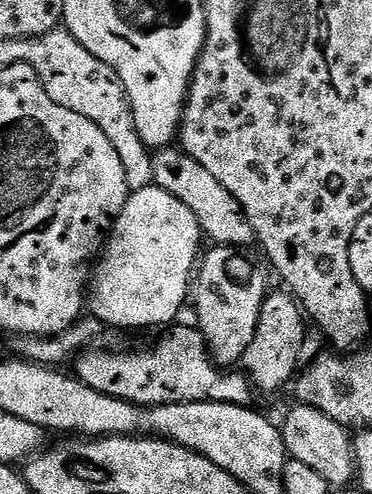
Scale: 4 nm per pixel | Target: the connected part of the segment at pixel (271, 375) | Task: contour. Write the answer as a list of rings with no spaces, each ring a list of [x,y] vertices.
[[[267,294],[260,313],[260,325],[256,329],[256,337],[252,337],[252,345],[246,350],[244,360],[245,374],[259,392],[278,391],[290,378],[290,382],[295,378],[299,370],[298,354],[301,353],[302,342],[306,339],[305,322],[307,323],[304,312],[293,295]]]

